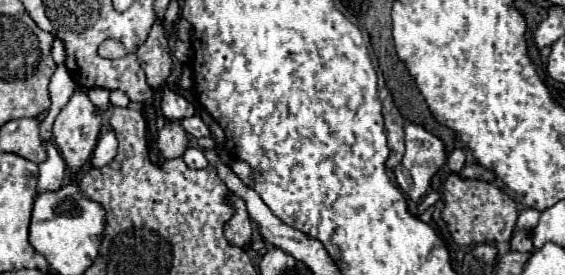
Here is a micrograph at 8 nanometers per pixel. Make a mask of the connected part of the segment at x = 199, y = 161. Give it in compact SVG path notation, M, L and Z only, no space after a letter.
M188 148L184 152L184 162L188 164L188 168L206 168L208 166L208 160L204 158L200 148Z

